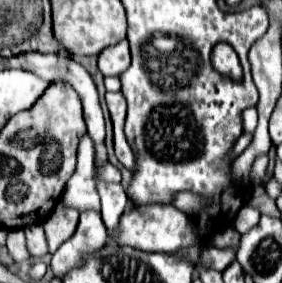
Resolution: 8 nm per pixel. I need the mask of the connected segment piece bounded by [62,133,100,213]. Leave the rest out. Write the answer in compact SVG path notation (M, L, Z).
M86 133L78 145L78 165L62 193L62 205L76 211L100 211L100 195L96 189L94 141Z

